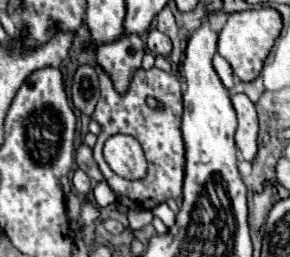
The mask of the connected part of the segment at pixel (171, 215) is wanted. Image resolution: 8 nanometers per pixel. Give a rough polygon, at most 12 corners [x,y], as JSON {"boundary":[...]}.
{"boundary":[[167,204],[153,208],[165,226],[175,224],[175,212]]}

